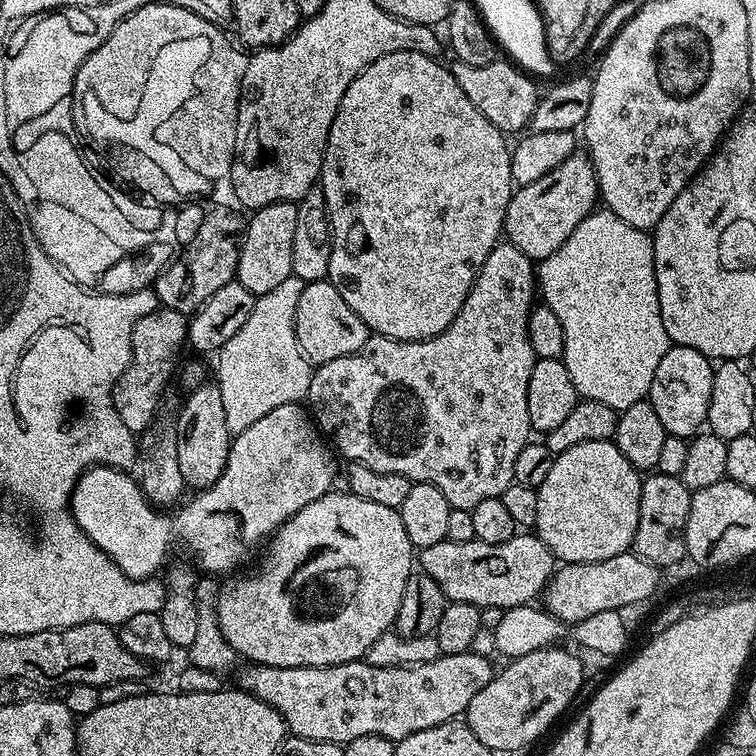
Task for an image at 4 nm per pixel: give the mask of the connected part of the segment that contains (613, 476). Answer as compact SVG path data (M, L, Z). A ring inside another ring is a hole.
M595 440L594 442L582 442L578 446L570 446L570 450L559 453L554 462L550 474L546 474L546 482L538 490L538 522L534 532L539 536L540 541L552 551L552 555L557 561L565 564L589 564L590 562L602 562L606 558L614 558L618 554L629 551L632 548L632 539L636 537L638 530L638 514L640 513L640 499L642 498L642 476L637 472L630 462L626 462L626 457L622 450L612 440Z

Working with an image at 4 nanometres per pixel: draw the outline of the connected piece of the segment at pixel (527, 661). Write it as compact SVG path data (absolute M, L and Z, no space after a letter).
M564 646L536 649L524 657L509 659L505 668L470 701L466 723L470 731L493 753L516 752L532 744L564 711L584 684L584 664Z

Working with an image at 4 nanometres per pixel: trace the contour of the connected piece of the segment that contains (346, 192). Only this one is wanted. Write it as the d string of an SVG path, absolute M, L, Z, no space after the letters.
M395 52L394 54L386 54L382 58L378 58L378 62L366 66L366 70L362 70L362 74L358 74L358 78L354 78L354 82L350 82L350 86L346 86L346 94L342 94L342 102L338 102L338 114L334 114L334 122L330 126L330 134L326 142L324 161L322 162L322 170L320 171L320 179L318 181L319 191L323 192L324 201L328 207L328 220L332 223L332 253L330 254L330 270L328 271L327 279L331 280L332 285L338 290L338 294L342 294L342 298L346 298L346 306L350 306L350 310L354 310L354 314L358 314L358 318L362 318L362 322L366 322L369 330L375 333L375 335L389 336L395 340L429 340L438 334L442 334L442 330L446 330L450 326L450 322L454 322L458 310L462 310L462 306L474 286L480 267L486 262L490 250L494 250L494 246L501 239L506 210L508 209L508 203L512 200L514 191L512 183L512 153L510 151L510 144L504 141L507 140L505 133L495 128L480 113L478 106L474 106L474 102L470 102L470 98L466 98L466 94L462 91L462 86L458 86L458 82L454 78L451 67L445 66L443 68L439 64L440 62L439 59L426 54Z

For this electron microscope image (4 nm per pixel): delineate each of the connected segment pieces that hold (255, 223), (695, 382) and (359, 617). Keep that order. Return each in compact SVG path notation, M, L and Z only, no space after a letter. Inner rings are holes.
M283 200L257 208L251 216L247 221L243 239L240 241L235 279L258 297L262 294L270 294L274 286L286 282L286 278L292 275L294 222L298 222L298 210L293 201Z
M672 344L666 354L662 354L662 362L658 362L658 370L654 370L654 382L650 382L646 398L670 436L691 438L707 425L713 371L713 361L690 346Z
M333 490L310 502L310 506L298 510L298 514L294 514L279 530L272 533L266 547L268 553L265 554L257 572L248 572L245 576L233 575L233 580L221 592L219 589L214 596L218 626L226 642L230 642L237 655L245 661L283 668L329 668L346 662L364 660L370 646L374 646L374 642L378 642L378 638L382 638L382 634L395 625L398 606L402 606L402 590L406 590L406 582L414 571L414 549L406 534L406 526L402 526L402 518L397 509L366 502L366 498L353 496L347 490Z

